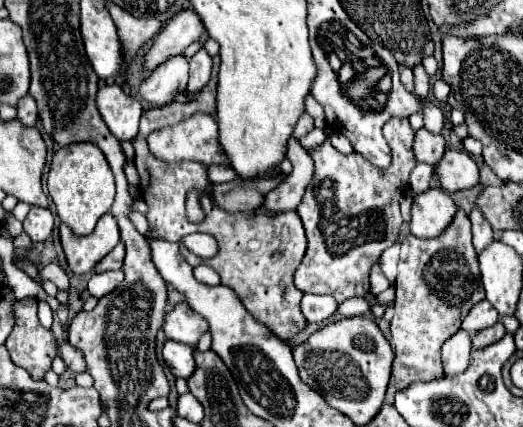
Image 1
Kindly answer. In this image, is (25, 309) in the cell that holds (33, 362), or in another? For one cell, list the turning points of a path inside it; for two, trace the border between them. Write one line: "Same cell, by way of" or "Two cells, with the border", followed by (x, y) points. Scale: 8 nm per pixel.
Same cell, by way of (37, 360)

